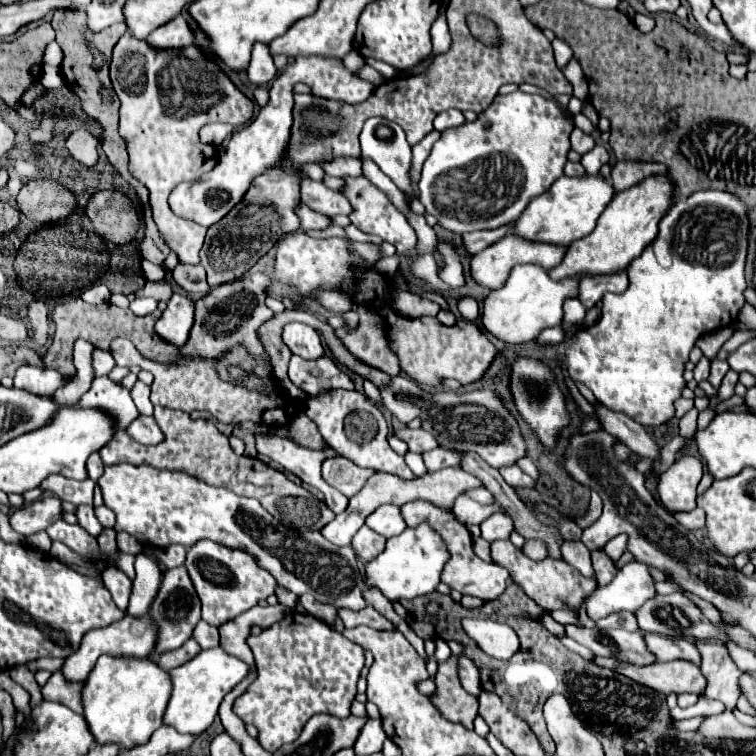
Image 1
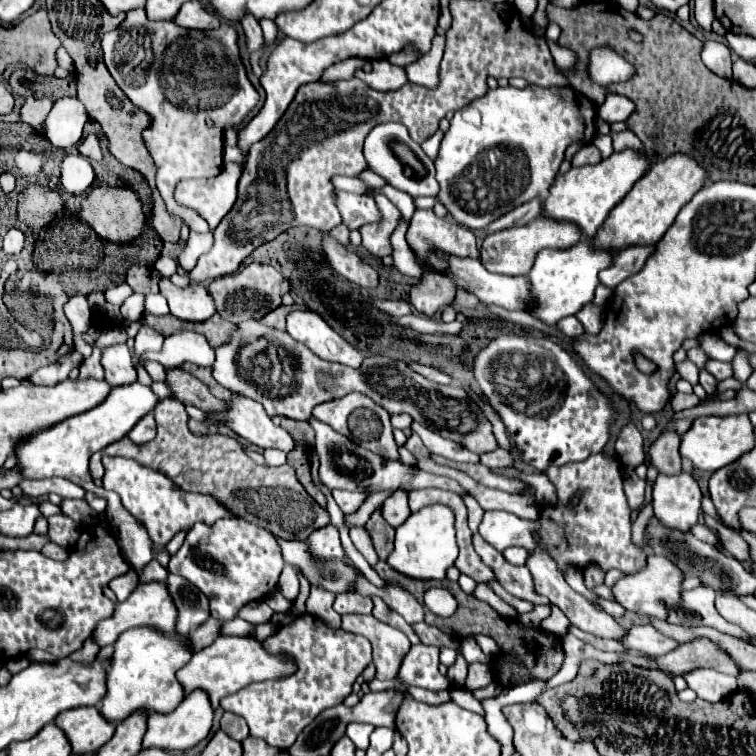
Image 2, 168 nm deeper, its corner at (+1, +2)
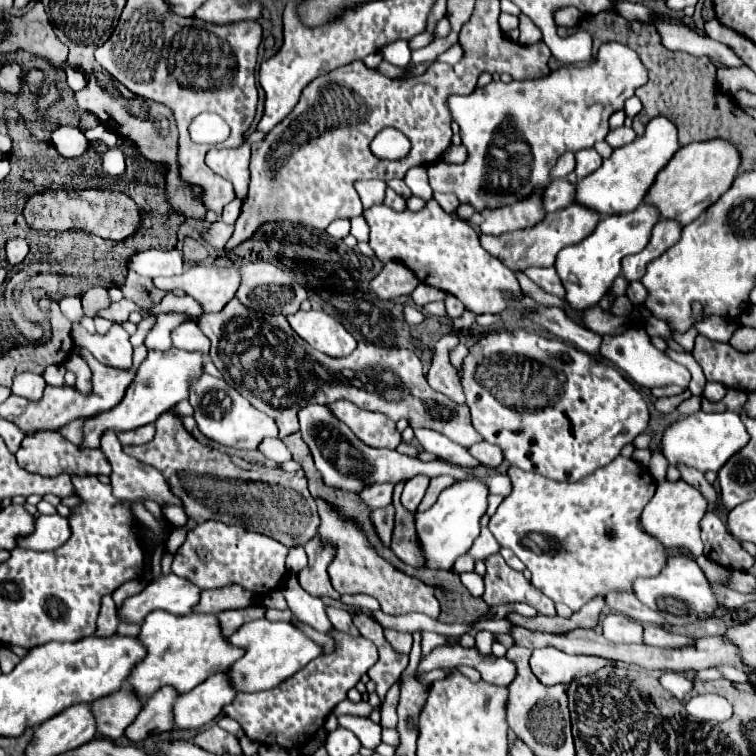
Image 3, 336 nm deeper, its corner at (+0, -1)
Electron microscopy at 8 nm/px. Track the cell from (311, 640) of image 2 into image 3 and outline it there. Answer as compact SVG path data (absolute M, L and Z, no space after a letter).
M335 631L333 641L335 649L329 655L323 653L309 661L301 673L293 675L287 683L281 683L281 687L257 693L239 693L229 705L223 707L223 713L227 711L231 719L239 721L245 735L257 743L277 743L285 749L299 749L323 727L333 707L347 697L347 691L355 687L377 661L377 647L365 637Z

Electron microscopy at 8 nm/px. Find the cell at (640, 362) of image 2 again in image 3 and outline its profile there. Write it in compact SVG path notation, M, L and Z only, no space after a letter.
M635 325L631 329L627 329L625 333L621 335L603 335L603 341L601 341L601 347L599 347L599 355L609 359L615 367L619 367L633 383L641 385L641 387L647 387L647 389L653 389L653 387L667 387L667 385L681 385L681 387L687 387L689 385L689 371L675 363L673 359L669 359L665 353L657 351L645 331L643 325Z

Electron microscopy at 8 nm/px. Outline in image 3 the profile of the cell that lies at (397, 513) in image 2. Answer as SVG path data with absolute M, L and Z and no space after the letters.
M417 475L413 477L409 483L405 483L405 489L401 493L401 505L407 509L407 511L415 511L417 509L417 503L423 499L425 495L425 489L429 485L429 479L425 479L423 475Z

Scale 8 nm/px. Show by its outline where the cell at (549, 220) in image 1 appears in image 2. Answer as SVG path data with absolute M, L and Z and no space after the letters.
M622 150L614 152L610 158L600 160L598 164L570 168L566 174L558 174L556 184L550 188L548 198L542 200L542 216L576 222L584 234L594 236L596 230L604 224L604 220L610 216L612 208L632 190L634 182L644 176L648 166L650 160L644 152Z

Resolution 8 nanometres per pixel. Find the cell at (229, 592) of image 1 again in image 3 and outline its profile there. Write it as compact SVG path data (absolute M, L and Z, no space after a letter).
M209 519L187 531L185 543L179 547L171 563L171 571L183 579L189 579L201 589L241 585L245 591L263 597L269 591L275 591L281 583L281 577L285 577L287 553L289 549L285 545L267 535Z

